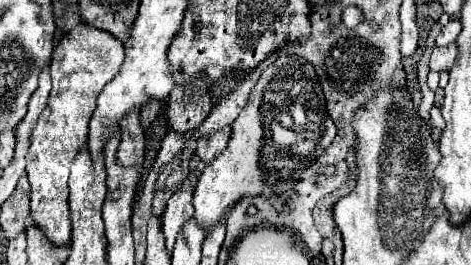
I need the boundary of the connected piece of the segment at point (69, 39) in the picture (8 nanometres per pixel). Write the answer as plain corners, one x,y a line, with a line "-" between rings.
79,23
53,49
51,79
53,89
47,107
39,115
31,131
31,145
27,151
27,177
31,183
31,213
43,233
55,243
65,245
71,239
71,211
67,203
69,165
77,151
87,143
89,119
97,107
97,97
103,87
119,73
125,59
123,43
109,35

